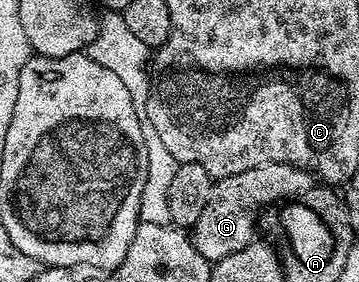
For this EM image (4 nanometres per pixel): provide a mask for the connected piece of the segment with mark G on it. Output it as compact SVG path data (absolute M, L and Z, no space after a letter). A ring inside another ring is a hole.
M258 162L256 168L247 168L245 172L236 172L227 178L217 179L210 193L210 199L200 220L192 228L192 241L196 252L213 264L232 252L240 252L250 242L255 241L254 225L258 222L258 213L273 202L285 204L304 196L316 185L315 175L304 168L279 162Z

